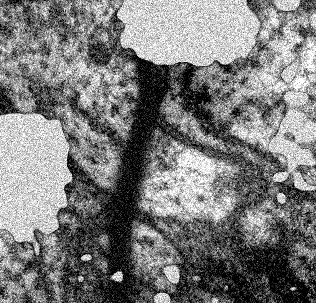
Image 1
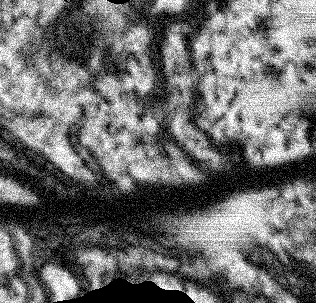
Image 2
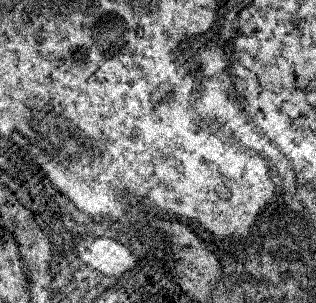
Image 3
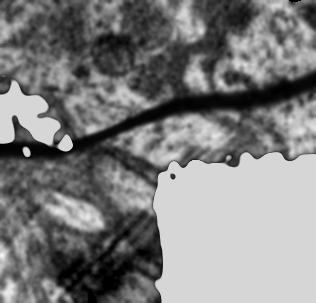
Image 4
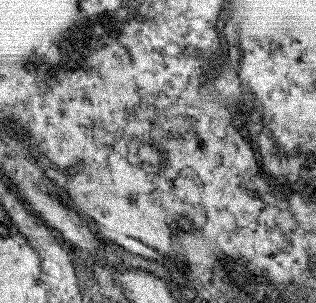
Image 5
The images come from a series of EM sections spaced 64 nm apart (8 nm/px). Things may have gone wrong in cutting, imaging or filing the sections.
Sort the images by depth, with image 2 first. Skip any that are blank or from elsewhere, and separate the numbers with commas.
2, 4, 1, 3, 5

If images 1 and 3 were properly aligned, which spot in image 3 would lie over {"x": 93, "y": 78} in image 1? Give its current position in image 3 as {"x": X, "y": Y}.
{"x": 73, "y": 78}

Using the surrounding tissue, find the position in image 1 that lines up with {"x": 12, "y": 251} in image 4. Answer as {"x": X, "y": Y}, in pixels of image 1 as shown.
{"x": 37, "y": 274}

